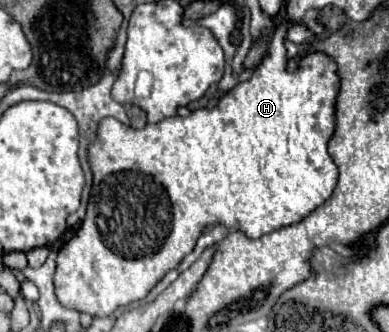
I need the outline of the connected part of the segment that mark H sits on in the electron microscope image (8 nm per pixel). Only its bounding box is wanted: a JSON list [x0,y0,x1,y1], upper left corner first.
[55,20,339,316]

